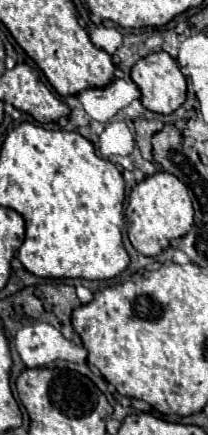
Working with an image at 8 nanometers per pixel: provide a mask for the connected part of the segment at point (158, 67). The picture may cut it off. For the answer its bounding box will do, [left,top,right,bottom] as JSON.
[132,51,186,115]

